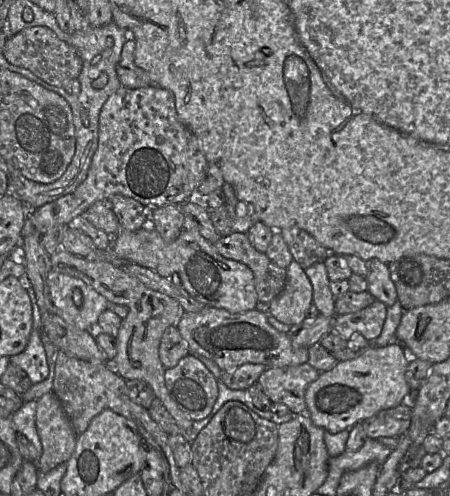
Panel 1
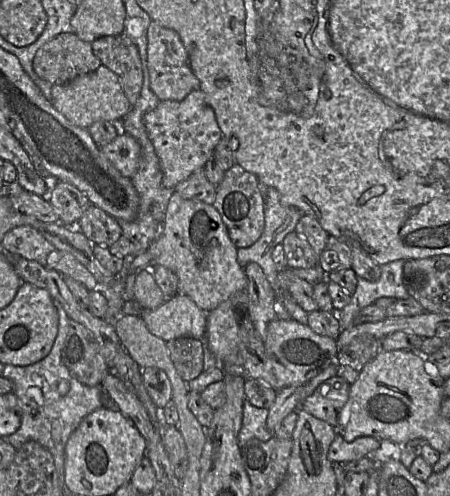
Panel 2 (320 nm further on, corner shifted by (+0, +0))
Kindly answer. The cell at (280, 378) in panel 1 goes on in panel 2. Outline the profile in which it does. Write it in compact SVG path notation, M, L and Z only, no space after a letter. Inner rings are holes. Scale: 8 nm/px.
M338 375L329 378L301 402L299 409L336 427L338 416L349 399L350 386Z

